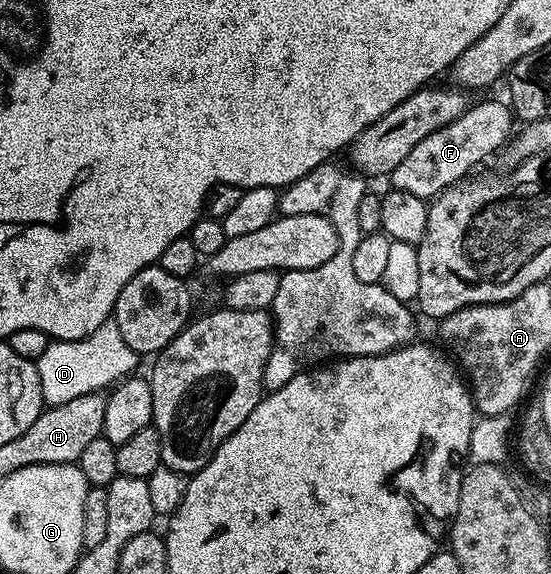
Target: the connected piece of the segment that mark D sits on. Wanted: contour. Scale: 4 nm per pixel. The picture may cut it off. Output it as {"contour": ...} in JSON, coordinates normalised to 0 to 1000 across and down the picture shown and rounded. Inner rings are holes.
{"contour":[[[198,557],[171,571],[171,578],[149,592],[89,594],[83,613],[76,613],[64,632],[82,702],[102,707],[158,685],[194,681],[227,655],[238,653],[247,631],[250,618],[243,606],[221,592],[221,578],[214,578],[209,557]]]}

